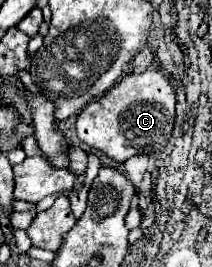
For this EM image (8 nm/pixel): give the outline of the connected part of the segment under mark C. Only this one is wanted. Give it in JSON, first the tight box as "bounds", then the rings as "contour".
{"bounds":[76,70,176,162],"contour":[[[144,70],[140,74],[124,76],[112,90],[90,102],[76,120],[76,132],[90,148],[100,150],[116,162],[126,162],[136,154],[152,154],[164,150],[168,144],[168,132],[174,126],[176,92],[158,70]]]}

